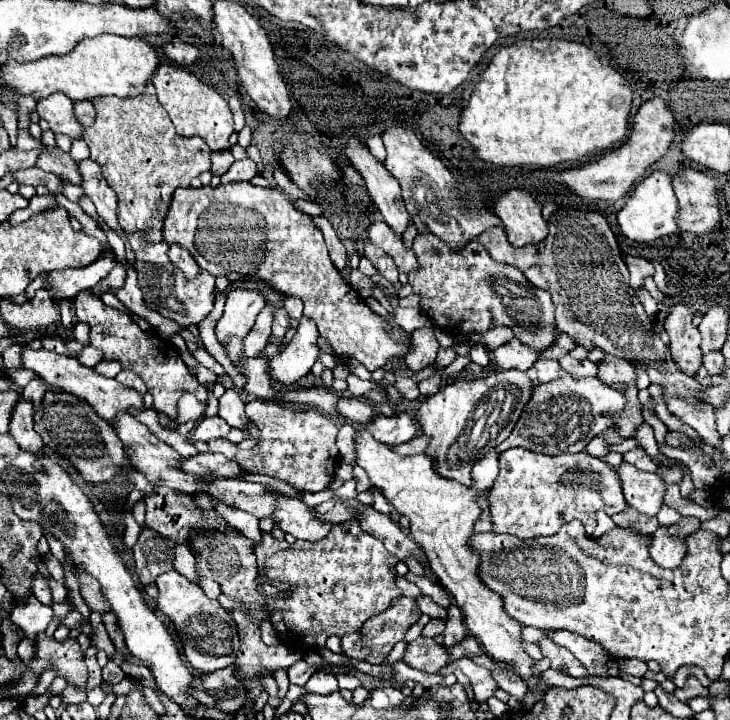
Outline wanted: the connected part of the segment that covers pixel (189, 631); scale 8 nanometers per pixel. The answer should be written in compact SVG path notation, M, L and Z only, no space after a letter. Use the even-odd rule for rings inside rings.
M174 569L156 577L154 585L158 587L156 607L174 623L176 629L180 629L184 657L194 669L200 673L212 673L236 661L236 623L218 601L208 599L196 583L188 581Z

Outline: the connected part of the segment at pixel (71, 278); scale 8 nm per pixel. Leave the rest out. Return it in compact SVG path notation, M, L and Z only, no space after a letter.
M106 251L98 261L94 261L88 267L50 271L44 281L44 289L48 291L54 303L62 299L72 299L80 291L92 289L100 279L104 279L110 273L114 265L116 265L116 257L110 251Z

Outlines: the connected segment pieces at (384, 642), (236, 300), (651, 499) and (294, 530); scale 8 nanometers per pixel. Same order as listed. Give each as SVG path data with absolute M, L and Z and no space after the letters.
M396 601L390 609L386 609L384 613L368 619L364 623L364 627L356 633L350 633L348 637L342 637L342 655L352 657L352 659L362 659L362 661L370 661L380 665L384 661L384 657L394 649L394 645L398 641L404 639L406 631L422 617L416 601Z
M230 291L224 305L224 315L216 325L218 343L226 345L230 337L246 337L256 321L256 315L264 309L264 305L266 303L258 291Z
M622 461L616 471L622 481L622 493L626 497L626 503L648 517L656 517L660 507L664 505L664 481L656 473L640 471L626 461Z
M278 497L276 511L270 515L270 519L274 521L274 527L282 529L284 533L308 541L320 541L332 529L332 525L318 521L306 503L288 497Z

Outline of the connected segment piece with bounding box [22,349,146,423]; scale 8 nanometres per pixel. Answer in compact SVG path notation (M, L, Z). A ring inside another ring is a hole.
M24 349L22 351L22 361L24 361L24 367L26 369L32 369L36 375L40 375L42 379L46 379L48 383L52 383L54 387L62 389L62 391L68 391L84 401L88 401L96 413L100 413L100 417L104 417L106 421L116 421L116 413L122 413L122 411L130 411L136 409L136 411L144 411L144 399L138 391L118 383L116 379L106 379L104 375L96 373L94 369L90 367L84 367L78 359L72 359L72 357L64 357L64 355L58 355L54 351L50 353L44 353L44 351L32 351L32 349Z

